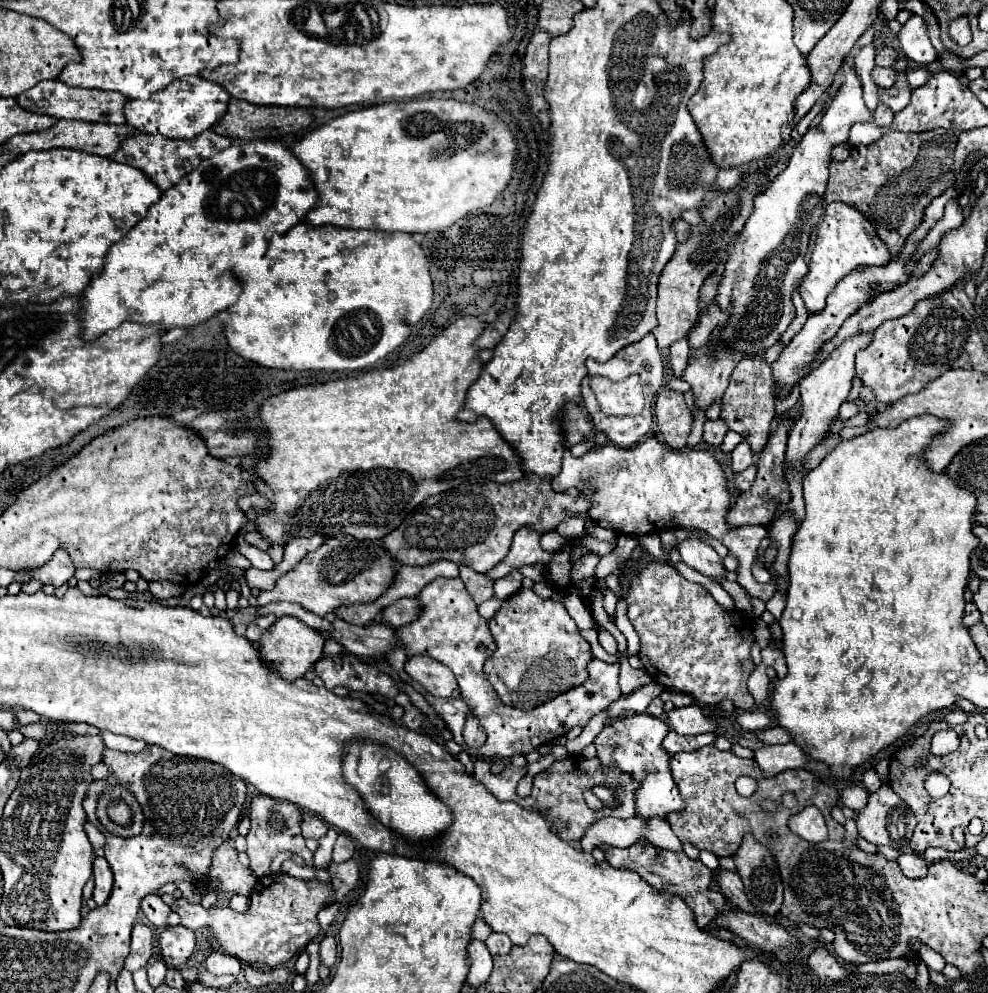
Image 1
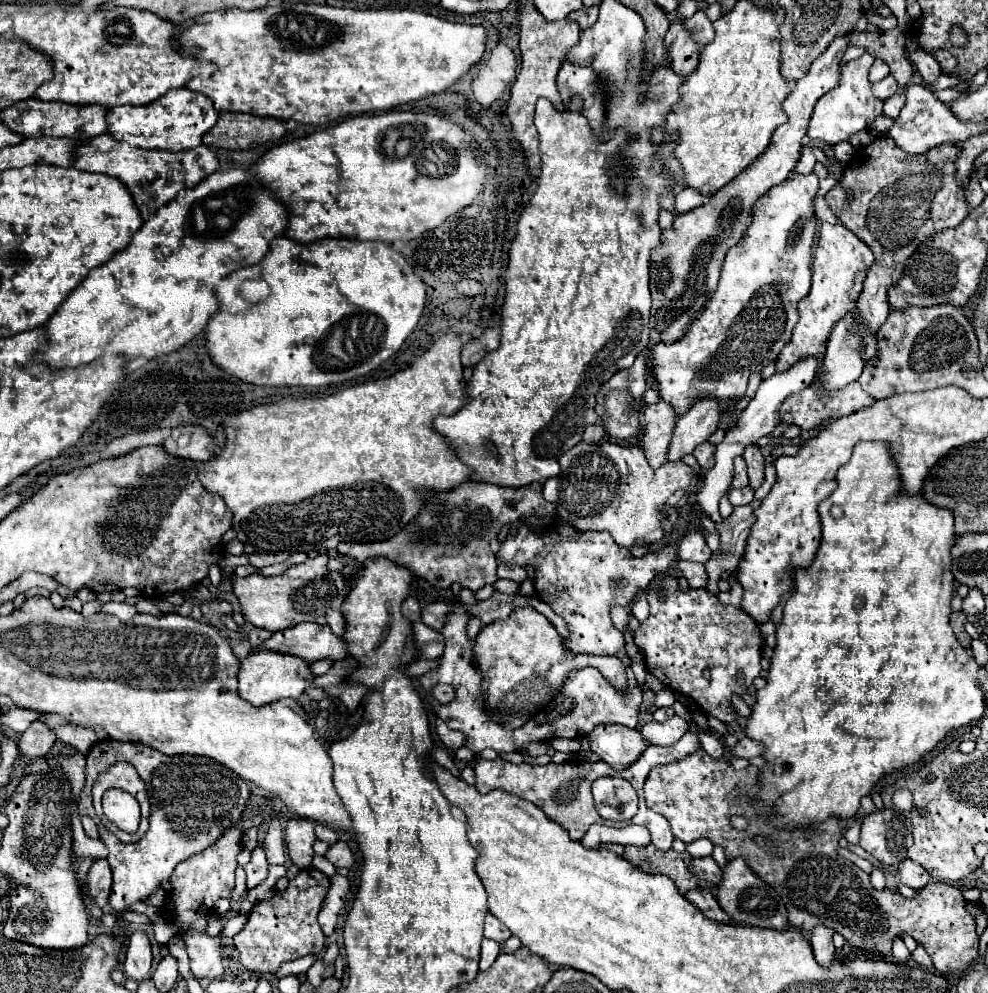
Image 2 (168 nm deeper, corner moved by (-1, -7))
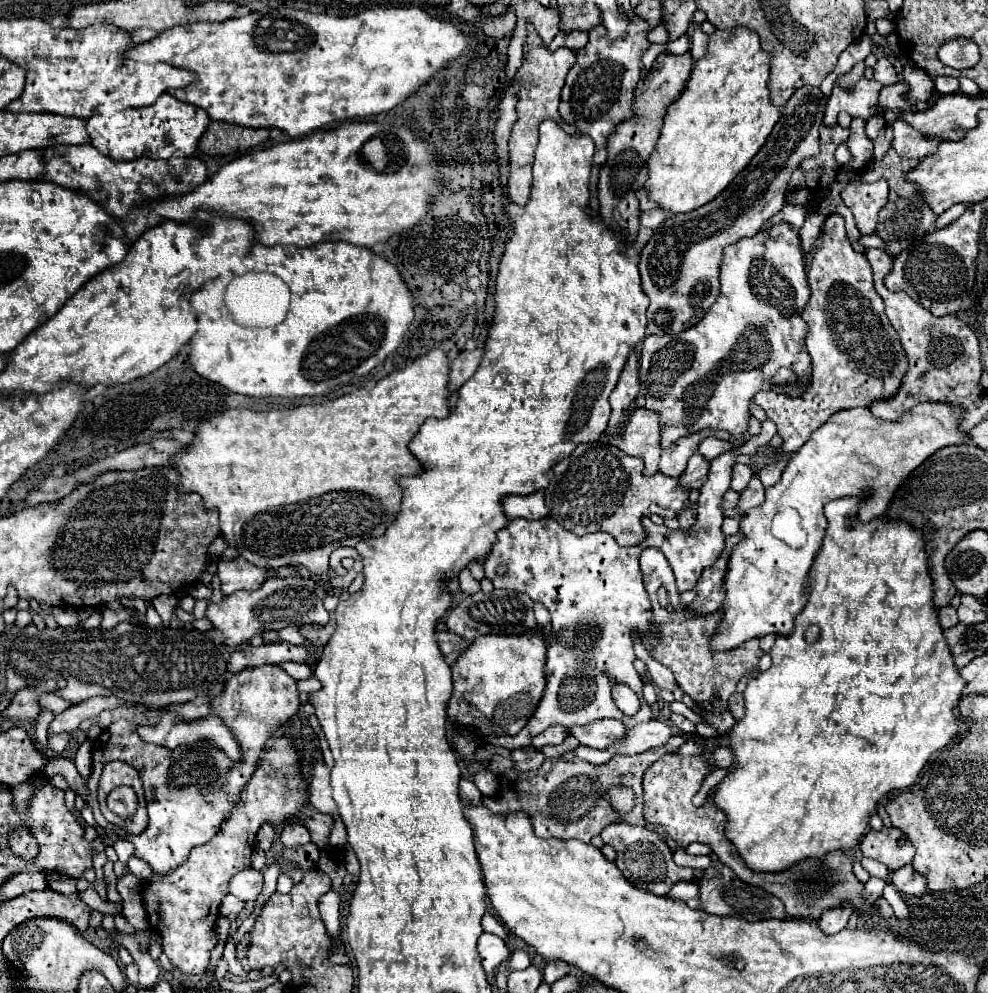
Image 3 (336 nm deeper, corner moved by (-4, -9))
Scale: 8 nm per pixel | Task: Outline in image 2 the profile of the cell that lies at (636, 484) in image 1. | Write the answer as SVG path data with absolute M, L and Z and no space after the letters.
M599 441L599 443L577 443L573 449L563 453L559 457L561 473L553 479L547 479L543 485L543 495L547 501L557 505L557 515L569 523L573 523L579 531L607 531L611 533L613 541L621 547L633 547L633 545L653 545L659 543L665 537L663 531L663 507L665 501L675 491L687 491L693 489L699 481L697 473L681 463L681 461L667 461L659 469L651 469L645 451L639 445L623 445L623 443L611 443L611 441Z

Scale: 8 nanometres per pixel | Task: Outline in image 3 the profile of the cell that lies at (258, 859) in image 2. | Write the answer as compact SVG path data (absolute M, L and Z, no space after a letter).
M244 869L230 879L228 891L242 901L254 901L262 891L262 873L256 869Z

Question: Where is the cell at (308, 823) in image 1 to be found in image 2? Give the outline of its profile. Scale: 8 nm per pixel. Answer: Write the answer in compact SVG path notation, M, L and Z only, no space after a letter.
M291 819L285 829L285 843L292 863L299 869L311 867L313 859L313 843L315 843L315 823L309 819Z

